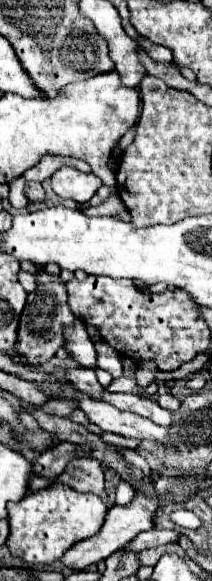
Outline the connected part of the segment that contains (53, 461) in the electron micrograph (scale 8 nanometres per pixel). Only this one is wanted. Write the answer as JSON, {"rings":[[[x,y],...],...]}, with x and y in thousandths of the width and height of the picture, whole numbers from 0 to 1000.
{"rings":[[[278,762],[250,773],[222,773],[203,783],[184,783],[156,804],[165,814],[250,824],[278,814],[297,814],[307,800],[354,787],[420,787],[420,773],[382,773],[373,766],[335,766],[335,762]]]}

